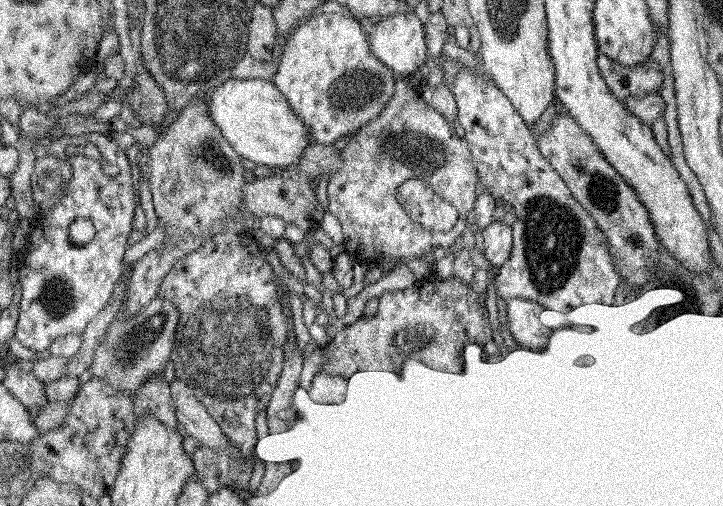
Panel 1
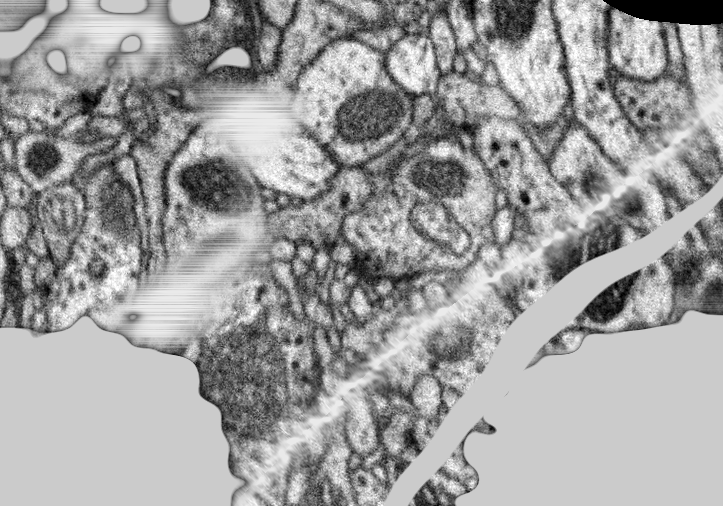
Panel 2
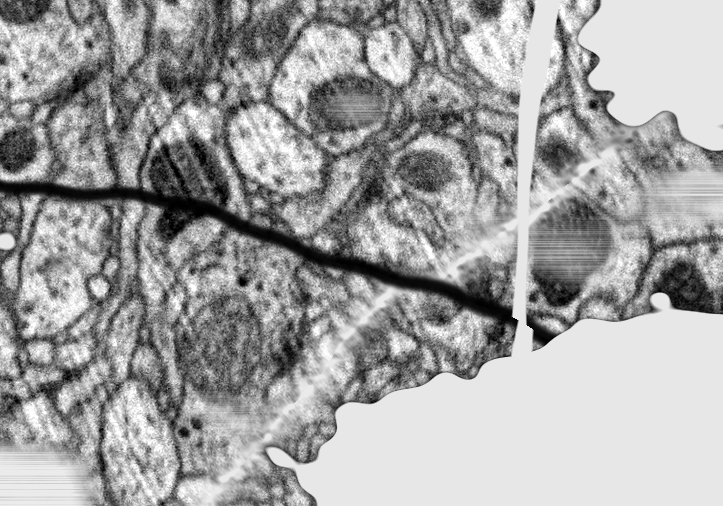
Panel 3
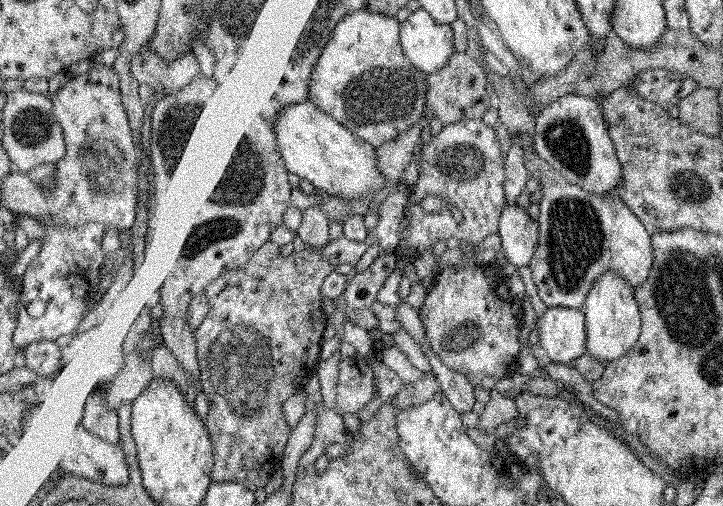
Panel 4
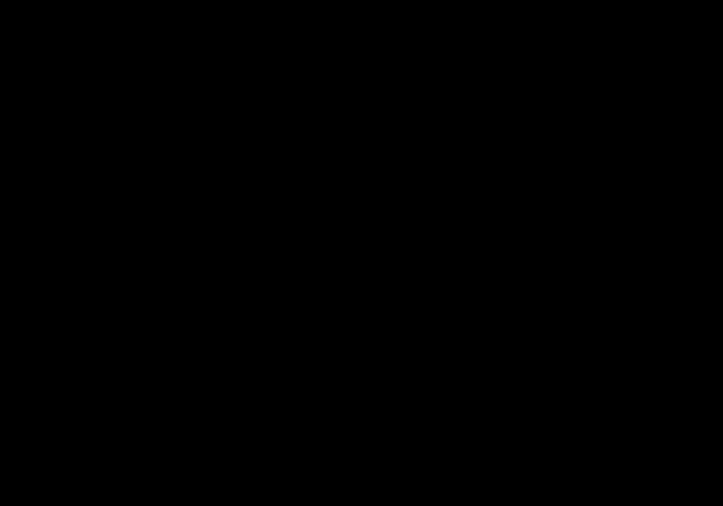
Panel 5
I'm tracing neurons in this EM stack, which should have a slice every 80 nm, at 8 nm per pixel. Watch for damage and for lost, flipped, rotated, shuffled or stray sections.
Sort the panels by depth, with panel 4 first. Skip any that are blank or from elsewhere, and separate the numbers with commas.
4, 3, 2, 1

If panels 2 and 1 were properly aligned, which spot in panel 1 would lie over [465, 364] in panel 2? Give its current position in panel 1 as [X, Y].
[438, 354]

